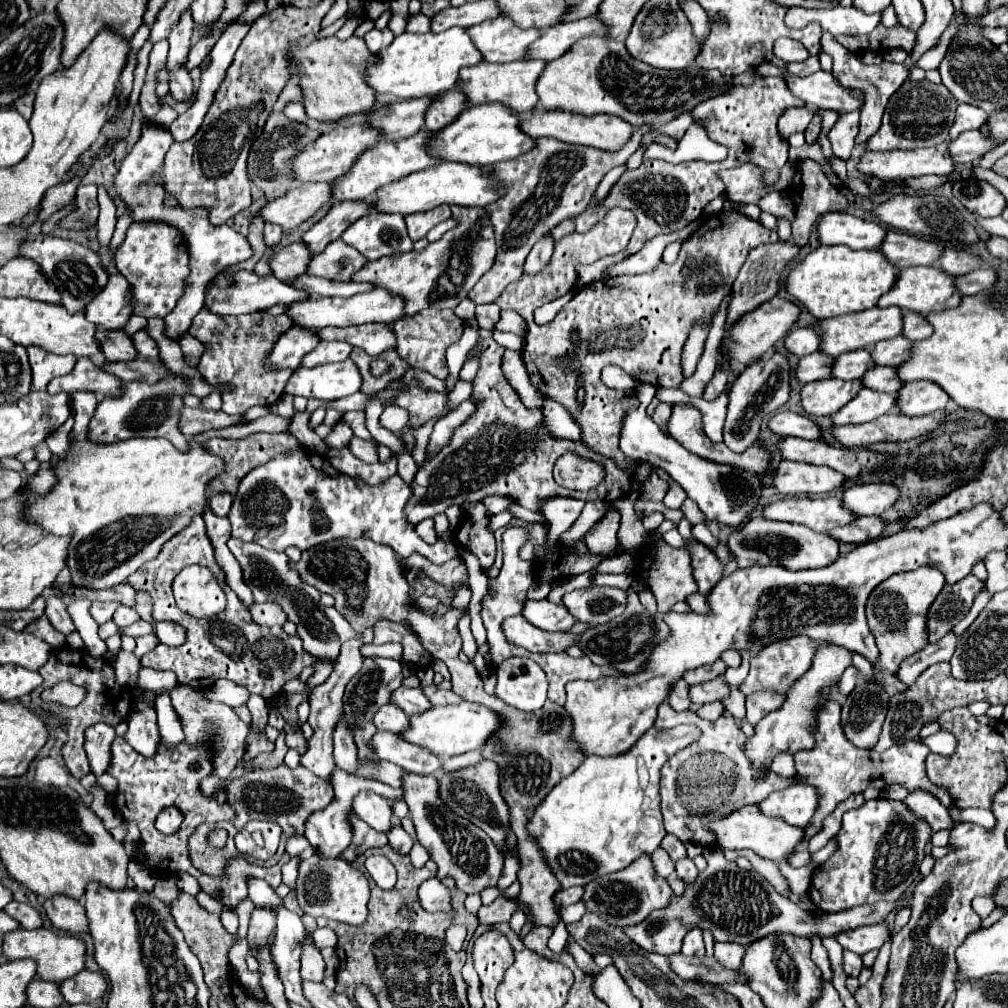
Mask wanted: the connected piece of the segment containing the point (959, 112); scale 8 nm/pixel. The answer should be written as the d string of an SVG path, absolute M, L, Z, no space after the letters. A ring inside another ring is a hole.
M962 103L956 109L956 121L950 127L950 137L956 139L956 135L960 135L964 131L970 131L970 129L978 129L984 123L988 123L988 113L986 111L980 111L980 107L972 107L972 105Z

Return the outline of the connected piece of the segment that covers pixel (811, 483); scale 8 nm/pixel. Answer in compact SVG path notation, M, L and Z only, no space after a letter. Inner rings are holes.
M782 461L776 471L772 471L772 485L782 495L822 495L844 487L848 477L832 471L824 465Z

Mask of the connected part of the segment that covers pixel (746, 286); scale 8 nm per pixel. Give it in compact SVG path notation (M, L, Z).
M782 241L772 243L772 245L760 245L750 251L750 255L748 255L746 263L742 265L740 275L732 287L732 299L728 303L728 319L726 319L724 335L728 335L728 331L732 331L732 323L736 323L736 319L740 319L740 315L744 315L744 311L754 311L756 307L760 307L760 303L766 303L768 299L772 299L778 293L782 273L786 271L790 261L798 259L798 253L800 253L800 249L794 243L782 243Z

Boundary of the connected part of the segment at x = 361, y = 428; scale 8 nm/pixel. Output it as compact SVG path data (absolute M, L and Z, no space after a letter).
M348 411L343 416L343 421L349 424L353 435L366 441L373 441L373 437L366 429L364 411Z

